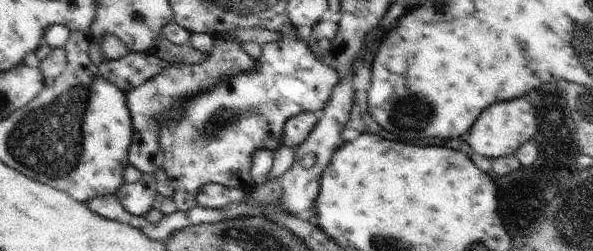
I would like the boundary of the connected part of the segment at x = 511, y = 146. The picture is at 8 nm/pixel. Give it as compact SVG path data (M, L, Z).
M527 97L512 99L491 104L475 120L469 131L469 145L480 156L495 159L505 156L513 156L514 153L527 141L531 140L537 131L535 120L537 109Z

